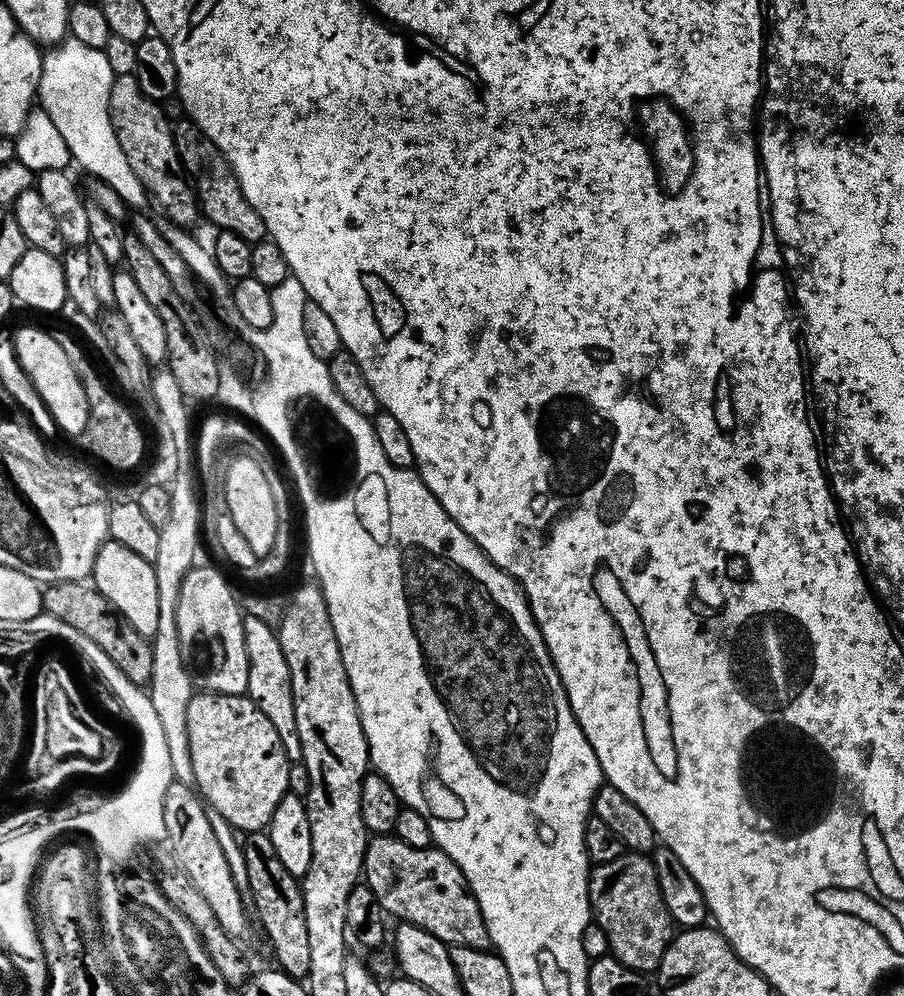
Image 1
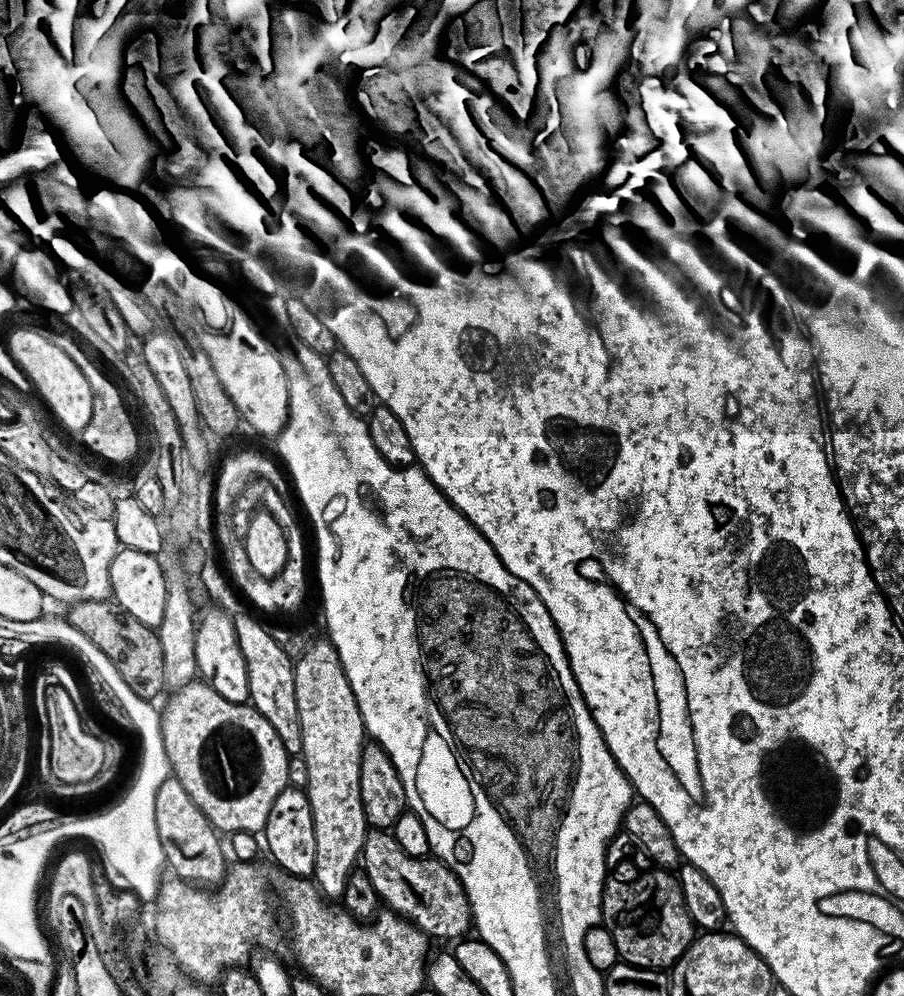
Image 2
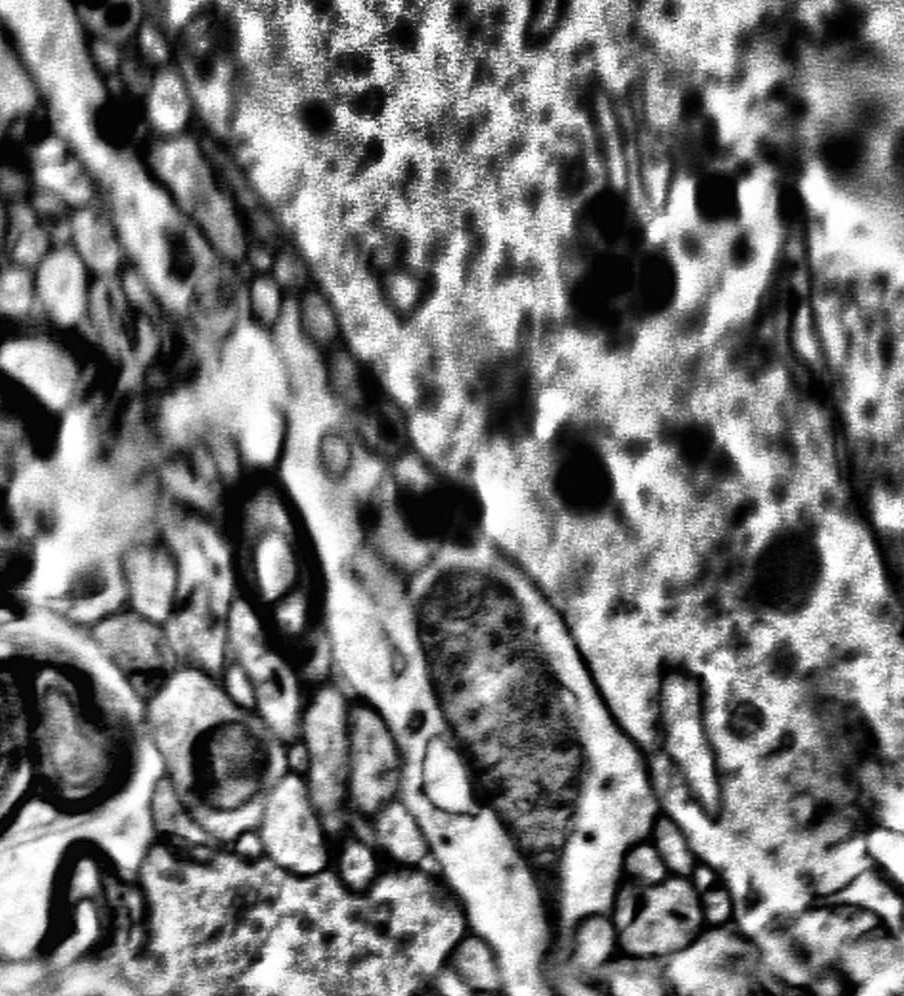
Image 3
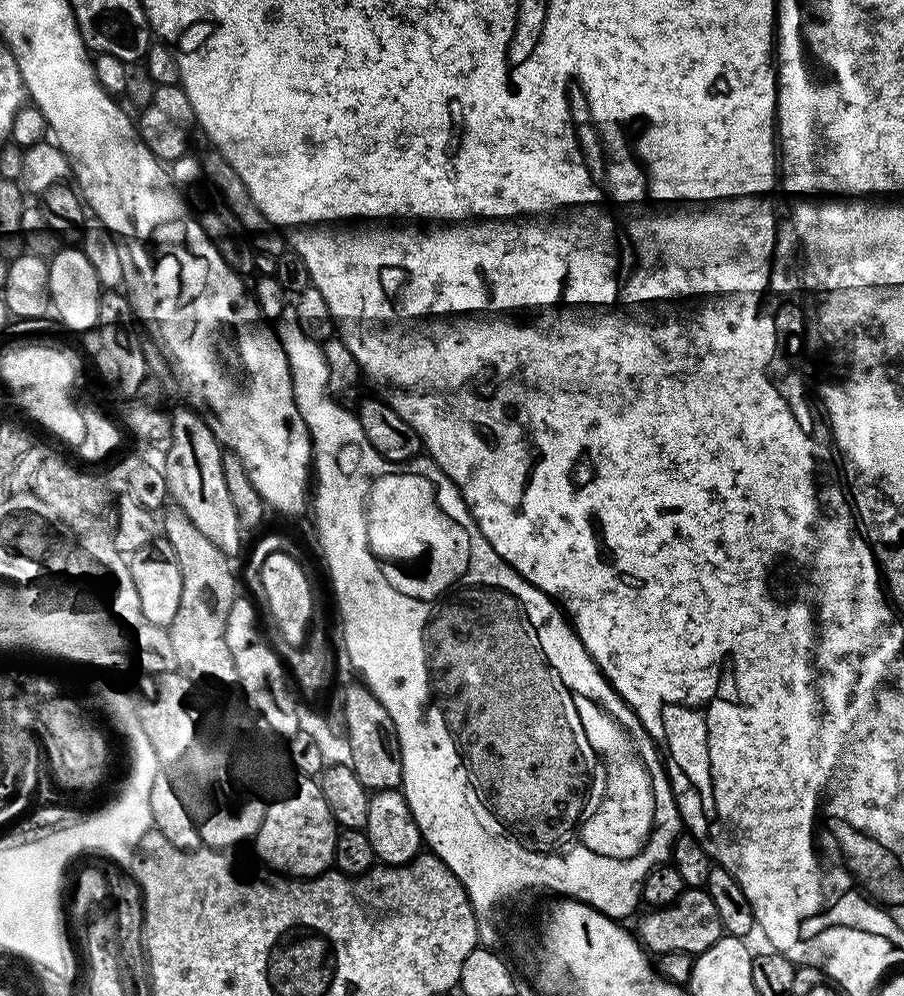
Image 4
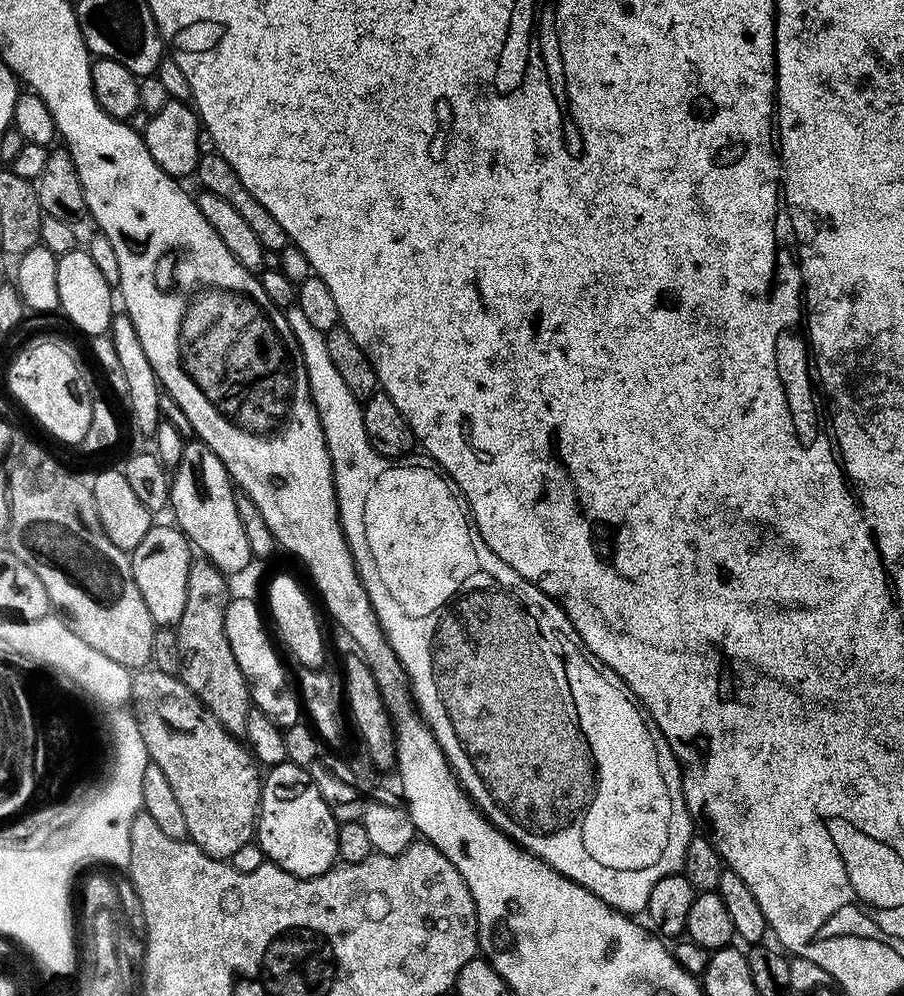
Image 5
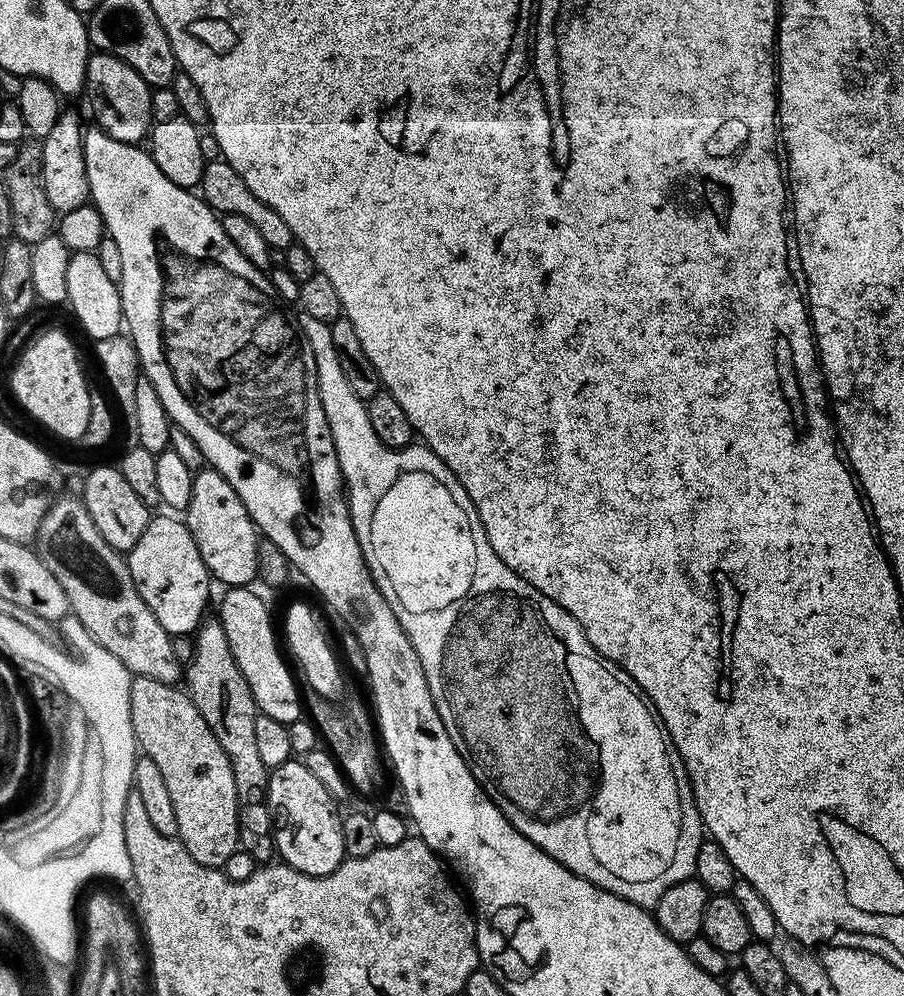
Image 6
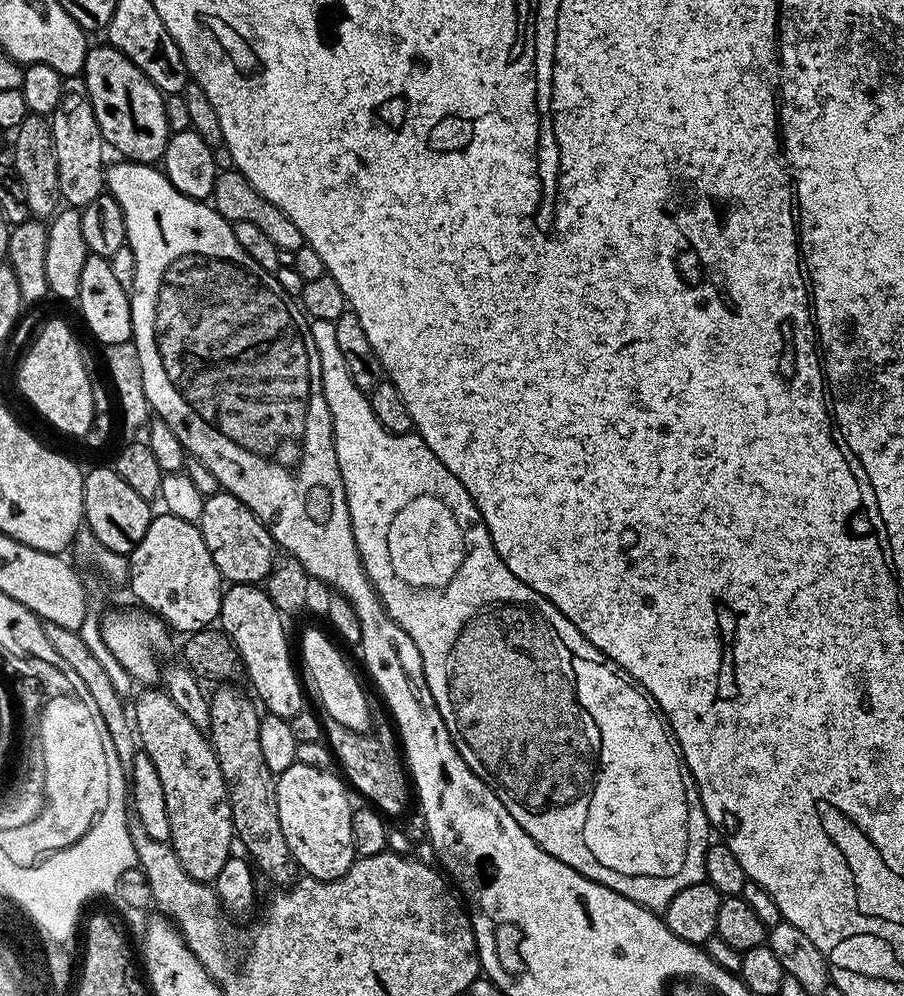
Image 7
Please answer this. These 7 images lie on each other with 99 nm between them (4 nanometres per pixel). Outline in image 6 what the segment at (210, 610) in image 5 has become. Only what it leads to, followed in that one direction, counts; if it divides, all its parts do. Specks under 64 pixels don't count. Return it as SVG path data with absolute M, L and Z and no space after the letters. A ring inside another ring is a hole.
M218 622L208 623L201 623L194 633L192 659L186 664L186 691L194 706L198 706L198 714L206 718L206 726L214 730L218 746L222 746L222 750L226 750L226 758L230 758L230 770L234 770L234 786L241 805L263 805L270 769L266 762L262 762L254 734L258 715L254 694L250 690L250 682L246 682L246 674L242 674L238 662L232 657L230 642L226 642L226 630L222 630Z

